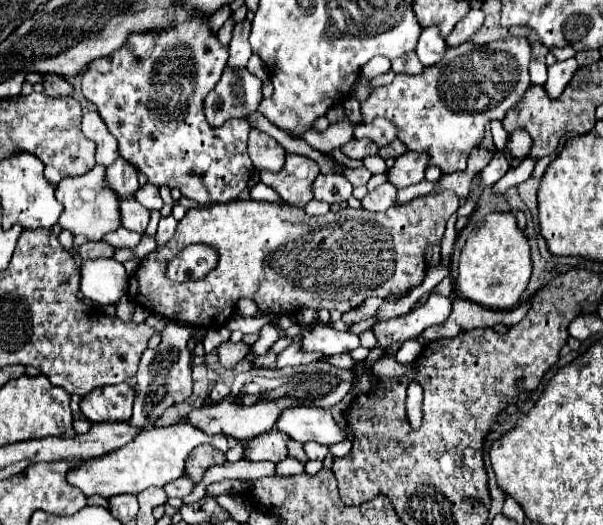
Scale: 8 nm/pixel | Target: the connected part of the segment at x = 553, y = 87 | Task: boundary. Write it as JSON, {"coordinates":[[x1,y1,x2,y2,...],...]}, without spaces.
{"coordinates":[[567,59,567,61,557,61,555,65,551,65,549,67,549,79,547,79,547,83,545,83,545,87,547,87,547,93,549,95,559,95,565,87,567,87,567,83,571,81,571,77,573,77,573,73,577,71,577,61,575,59]]}

